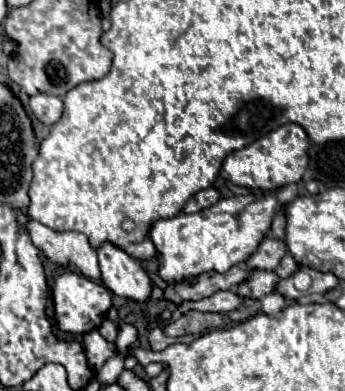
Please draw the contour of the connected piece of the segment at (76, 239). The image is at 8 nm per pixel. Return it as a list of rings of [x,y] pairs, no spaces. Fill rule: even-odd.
[[[24,210],[16,212],[16,220],[30,234],[32,242],[58,264],[74,264],[90,280],[100,280],[100,268],[96,250],[88,244],[88,238],[80,232],[54,232],[40,222],[28,218]]]

